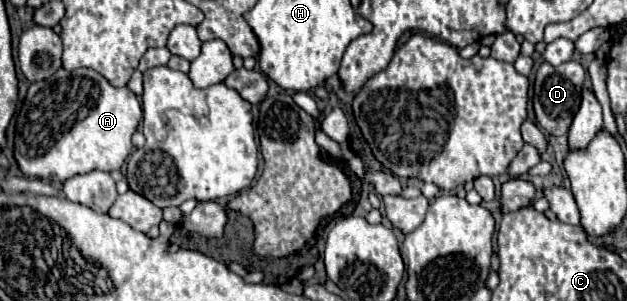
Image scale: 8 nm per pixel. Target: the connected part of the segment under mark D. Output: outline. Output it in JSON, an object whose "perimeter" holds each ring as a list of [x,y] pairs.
{"perimeter":[[[543,62],[537,70],[537,80],[533,86],[533,108],[535,108],[535,116],[537,122],[541,124],[541,128],[545,128],[549,134],[553,136],[561,136],[567,134],[573,116],[579,110],[581,104],[581,88],[583,88],[583,78],[585,78],[585,70],[579,62],[565,62],[561,66],[551,66],[547,62]]]}

